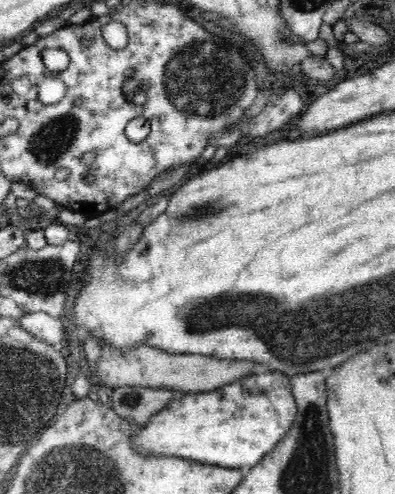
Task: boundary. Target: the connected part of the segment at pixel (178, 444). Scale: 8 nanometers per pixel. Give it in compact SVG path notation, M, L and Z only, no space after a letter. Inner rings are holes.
M280 371L250 376L224 388L188 394L156 413L140 432L133 432L132 447L142 455L168 455L215 467L247 470L256 466L288 434L297 406L289 376Z

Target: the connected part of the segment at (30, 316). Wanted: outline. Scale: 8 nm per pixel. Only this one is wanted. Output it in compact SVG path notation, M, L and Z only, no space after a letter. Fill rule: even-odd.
M24 313L24 316L19 319L19 323L26 332L40 337L57 351L64 349L66 332L60 319L50 316L48 313Z

